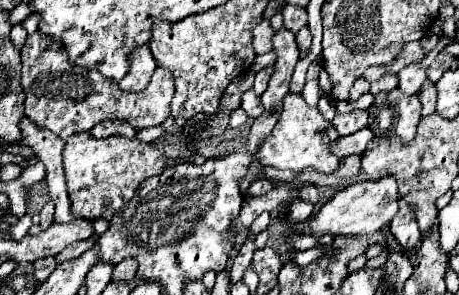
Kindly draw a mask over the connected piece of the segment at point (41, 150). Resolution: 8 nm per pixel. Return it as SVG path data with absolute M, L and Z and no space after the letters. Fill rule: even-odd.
M22 117L20 131L22 131L20 145L30 147L34 151L34 157L46 165L46 183L50 189L50 199L56 205L54 223L70 223L72 211L70 211L66 179L64 179L64 169L62 169L64 141L58 139L52 131L38 127L28 117Z

